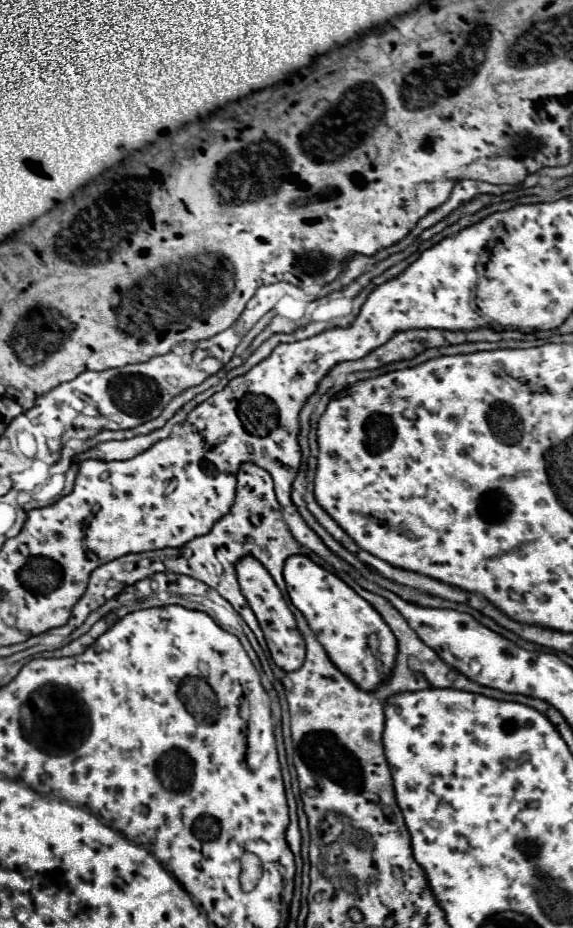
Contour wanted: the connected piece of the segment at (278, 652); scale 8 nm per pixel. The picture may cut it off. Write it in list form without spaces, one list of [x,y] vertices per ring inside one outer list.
[[[251,555],[245,557],[245,563],[239,563],[239,573],[237,573],[241,591],[249,603],[249,607],[253,609],[263,633],[265,633],[265,641],[269,645],[271,657],[275,661],[275,665],[279,665],[283,671],[297,671],[303,665],[305,659],[305,643],[303,637],[297,629],[295,617],[291,613],[291,609],[287,607],[281,589],[277,587],[277,583],[273,581],[273,577],[269,575],[269,571]]]

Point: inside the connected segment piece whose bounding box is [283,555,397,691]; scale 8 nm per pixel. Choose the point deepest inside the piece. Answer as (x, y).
(357, 640)

